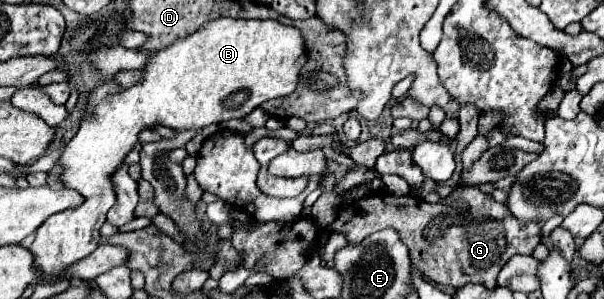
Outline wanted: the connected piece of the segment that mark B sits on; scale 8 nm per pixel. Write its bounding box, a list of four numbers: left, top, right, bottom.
[30,17,306,283]

